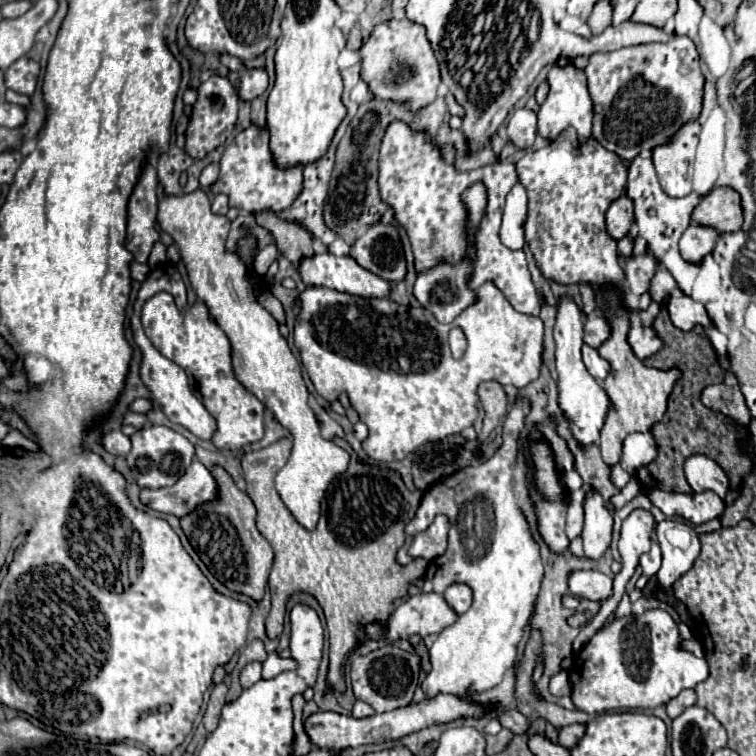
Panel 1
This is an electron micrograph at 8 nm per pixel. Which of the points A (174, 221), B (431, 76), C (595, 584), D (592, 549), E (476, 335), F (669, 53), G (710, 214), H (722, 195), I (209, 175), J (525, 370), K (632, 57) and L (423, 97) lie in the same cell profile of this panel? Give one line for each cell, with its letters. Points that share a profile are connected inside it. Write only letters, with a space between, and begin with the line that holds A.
A
B L
C
D
E J
F K
G H
I

